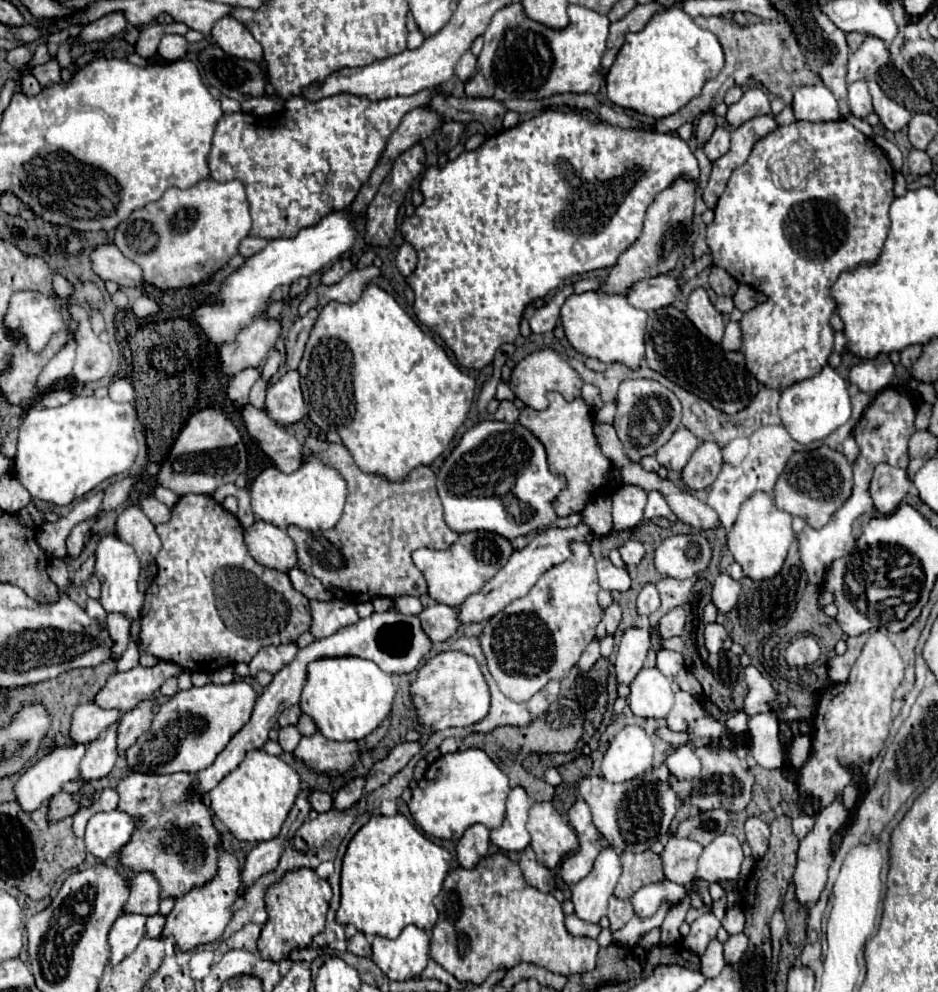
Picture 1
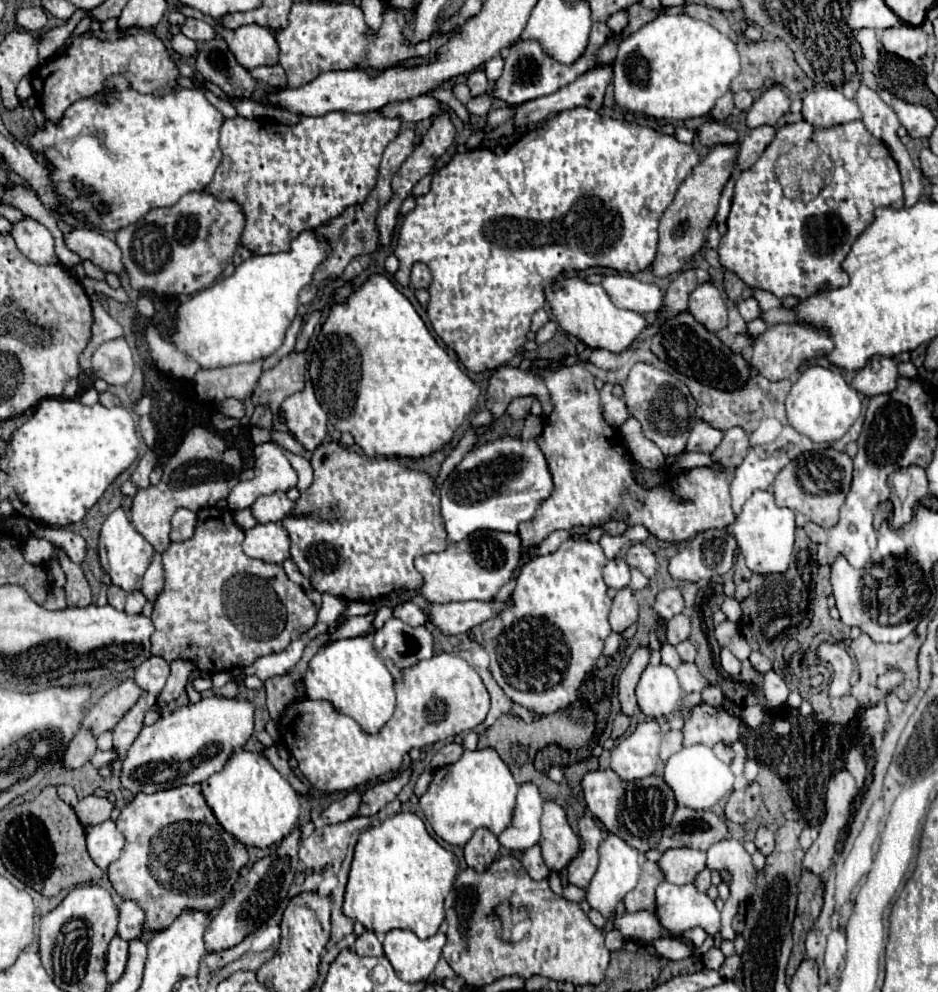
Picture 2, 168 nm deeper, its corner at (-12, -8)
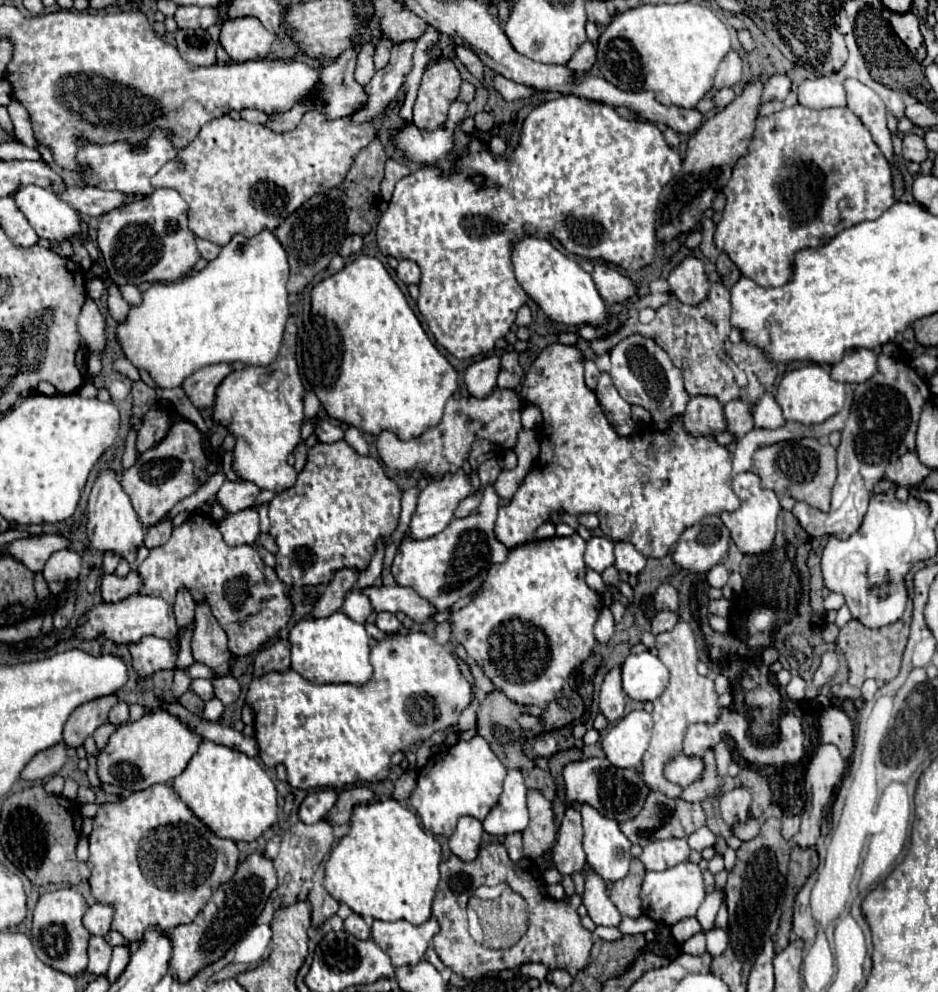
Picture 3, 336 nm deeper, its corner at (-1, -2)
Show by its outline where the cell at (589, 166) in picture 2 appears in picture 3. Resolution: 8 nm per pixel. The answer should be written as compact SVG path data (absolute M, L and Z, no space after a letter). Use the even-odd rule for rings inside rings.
M563 95L559 99L545 101L539 107L535 107L529 113L529 117L525 119L519 143L517 143L517 147L511 151L511 155L507 159L505 157L493 157L491 151L477 139L469 141L465 153L461 153L459 159L461 161L457 163L455 171L449 173L449 175L445 175L435 165L425 165L419 171L403 177L397 183L397 187L393 191L393 197L391 197L391 203L389 203L387 211L383 213L379 225L377 225L379 251L383 255L389 253L397 260L409 259L415 261L419 265L419 269L423 271L423 283L419 283L421 295L417 299L417 307L419 307L421 315L425 317L435 341L439 345L443 345L457 359L473 359L473 357L479 357L481 353L491 353L497 339L503 339L509 333L511 325L515 323L517 311L527 303L527 293L517 283L515 271L513 271L513 261L511 261L515 243L521 241L521 237L545 237L545 239L553 237L573 255L581 255L581 257L589 257L589 259L605 259L609 263L615 263L615 265L623 267L625 271L637 271L637 269L649 265L653 261L655 247L657 247L653 223L655 223L655 209L657 209L657 203L659 203L659 195L661 195L663 187L675 177L675 173L681 167L679 151L665 143L663 133L659 131L659 127L655 123L625 119L625 117L617 115L613 111L613 107L609 107L609 105L601 105L601 103L595 103L595 101L581 101L579 97L573 97L573 95ZM477 175L485 177L483 185L477 185L477 183L471 181Z

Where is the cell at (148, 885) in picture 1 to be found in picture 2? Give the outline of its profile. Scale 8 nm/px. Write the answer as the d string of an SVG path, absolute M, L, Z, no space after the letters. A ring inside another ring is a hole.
M122 901L118 905L118 937L130 941L138 939L142 935L142 923L144 923L144 911L132 901Z

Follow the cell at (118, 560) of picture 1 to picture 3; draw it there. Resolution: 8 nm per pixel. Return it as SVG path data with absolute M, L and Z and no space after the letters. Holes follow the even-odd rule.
M103 471L97 477L97 481L93 483L87 515L89 515L87 537L89 537L91 549L97 549L101 553L109 551L125 561L135 561L137 549L143 545L143 525L139 523L139 519L131 507L131 501L125 495L125 491L119 485L117 475L113 471Z

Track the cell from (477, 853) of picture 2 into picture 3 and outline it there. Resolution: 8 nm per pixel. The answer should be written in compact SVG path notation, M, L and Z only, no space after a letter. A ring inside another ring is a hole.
M461 817L457 821L457 829L449 839L449 847L453 855L457 855L461 861L469 863L475 861L479 853L479 843L483 837L483 825L475 817Z

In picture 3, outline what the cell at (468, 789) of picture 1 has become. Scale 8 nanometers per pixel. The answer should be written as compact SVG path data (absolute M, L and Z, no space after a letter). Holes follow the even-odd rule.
M475 735L471 741L459 741L429 757L427 767L419 771L417 787L409 803L419 813L421 823L429 833L451 837L459 817L469 815L483 821L489 815L489 809L493 809L501 797L505 773L507 769L489 749L487 741Z

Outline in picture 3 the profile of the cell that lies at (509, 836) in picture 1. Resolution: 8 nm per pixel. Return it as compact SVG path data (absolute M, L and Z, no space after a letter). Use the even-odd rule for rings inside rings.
M513 769L507 773L499 803L485 817L483 829L489 835L509 835L523 833L527 823L529 823L527 787L523 783L521 771Z

